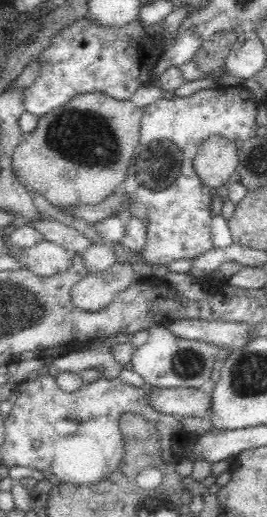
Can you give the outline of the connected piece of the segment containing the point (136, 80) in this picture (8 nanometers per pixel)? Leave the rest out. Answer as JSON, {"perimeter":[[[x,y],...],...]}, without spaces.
{"perimeter":[[[88,16],[62,27],[39,55],[44,70],[39,79],[23,92],[24,110],[39,117],[66,104],[73,96],[94,91],[105,92],[116,100],[130,99],[139,87],[150,82],[152,73],[144,70],[152,70],[152,62],[144,62],[144,54],[152,56],[150,48],[162,46],[158,28],[158,23],[154,23],[149,29],[144,29],[138,18],[123,27],[102,27]]]}

